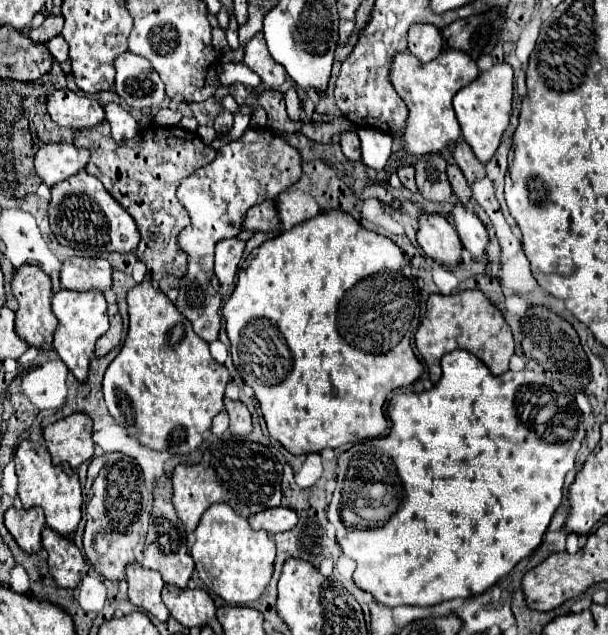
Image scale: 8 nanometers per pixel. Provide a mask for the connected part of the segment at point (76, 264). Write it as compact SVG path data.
M66 258L60 268L60 284L70 290L112 288L112 266L104 258Z

